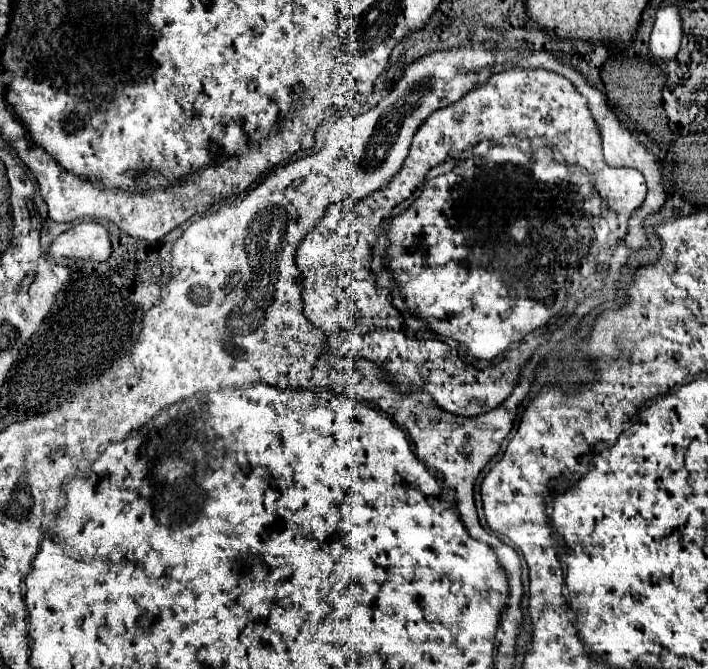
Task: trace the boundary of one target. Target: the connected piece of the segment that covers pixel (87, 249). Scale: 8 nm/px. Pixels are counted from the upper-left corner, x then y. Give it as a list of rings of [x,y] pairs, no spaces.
[[[83,221],[69,231],[61,233],[49,247],[49,255],[69,259],[93,259],[107,261],[111,255],[109,231],[95,221]]]

